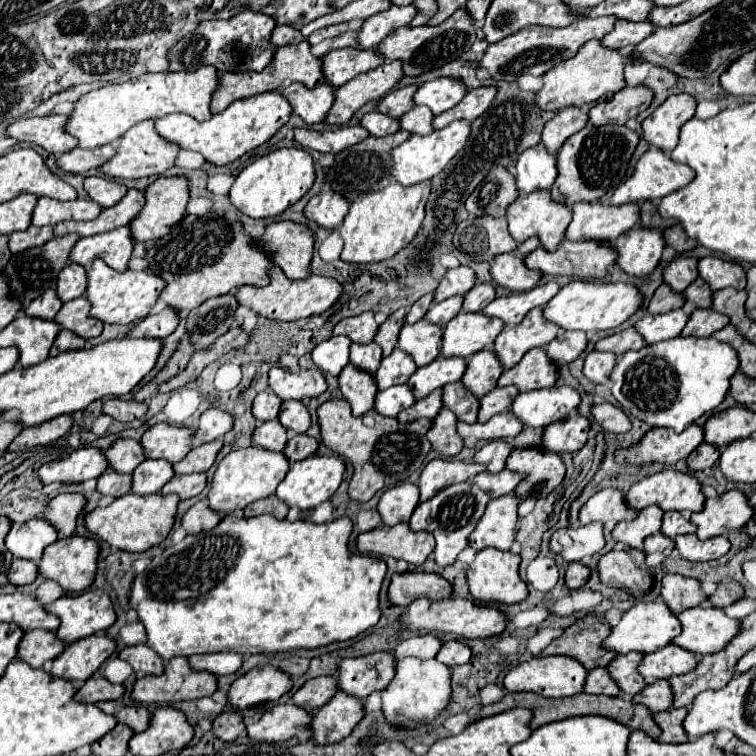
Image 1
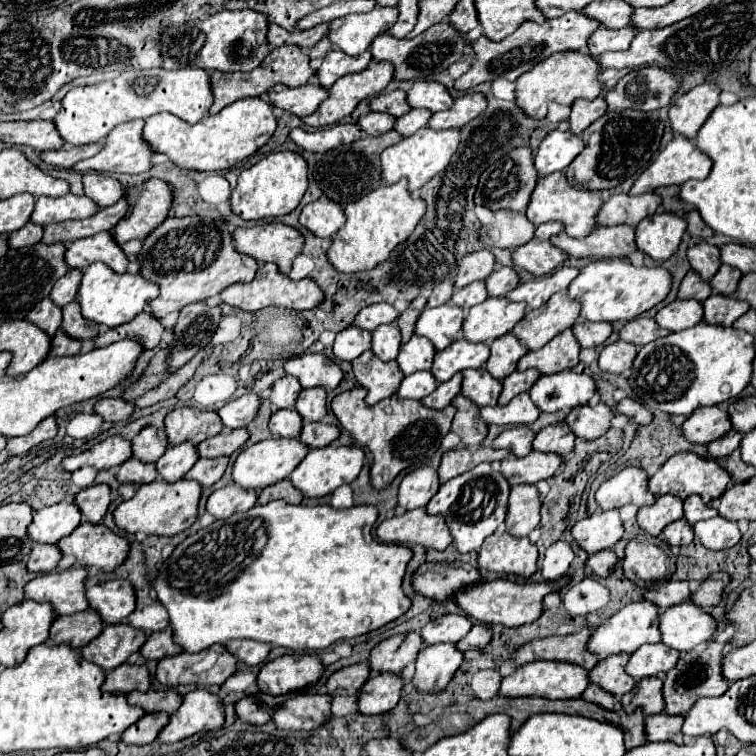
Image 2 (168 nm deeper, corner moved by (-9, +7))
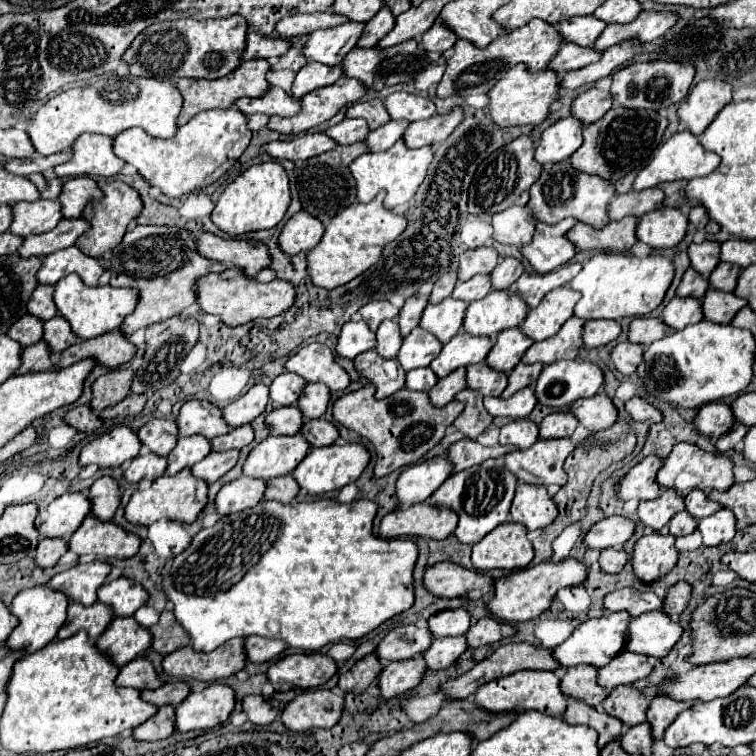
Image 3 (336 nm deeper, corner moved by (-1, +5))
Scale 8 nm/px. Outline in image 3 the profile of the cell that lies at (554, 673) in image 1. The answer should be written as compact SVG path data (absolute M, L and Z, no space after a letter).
M518 671L508 677L494 679L474 693L474 703L488 711L488 713L512 713L512 711L526 711L526 709L536 709L540 713L546 713L550 717L564 715L568 707L570 697L566 697L560 691L560 679L552 671Z

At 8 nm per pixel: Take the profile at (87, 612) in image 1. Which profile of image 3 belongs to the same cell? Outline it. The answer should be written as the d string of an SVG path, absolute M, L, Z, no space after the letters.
M120 577L100 587L98 599L102 603L110 603L118 617L128 617L148 603L148 591L144 585L136 583L134 579Z

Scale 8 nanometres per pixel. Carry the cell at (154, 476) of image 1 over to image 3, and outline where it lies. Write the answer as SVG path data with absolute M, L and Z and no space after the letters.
M204 435L180 437L176 449L168 455L168 469L164 475L174 475L184 467L192 467L194 463L202 461L210 451L210 439L206 439Z

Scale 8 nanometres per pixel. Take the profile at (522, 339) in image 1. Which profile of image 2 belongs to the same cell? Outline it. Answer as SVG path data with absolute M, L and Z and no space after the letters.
M556 293L546 305L528 311L522 321L516 323L512 333L528 347L528 351L538 351L552 337L572 327L578 315L580 303L568 299L566 293Z

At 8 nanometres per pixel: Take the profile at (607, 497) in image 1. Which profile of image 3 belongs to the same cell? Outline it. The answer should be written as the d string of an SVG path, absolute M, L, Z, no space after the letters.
M644 457L636 467L628 471L618 487L618 497L628 499L654 499L660 495L660 485L656 481L658 469L664 465L660 457Z

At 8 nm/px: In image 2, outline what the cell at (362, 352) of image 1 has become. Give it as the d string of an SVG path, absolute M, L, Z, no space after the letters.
M382 325L372 331L372 351L382 361L392 361L398 355L400 331L394 325Z

